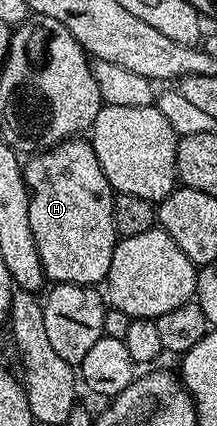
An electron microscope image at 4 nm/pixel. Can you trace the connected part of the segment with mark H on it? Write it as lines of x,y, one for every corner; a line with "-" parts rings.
77,136
67,142
59,142
48,150
39,151
27,159
22,166
24,183
28,185
28,207
30,208
30,232
34,232
34,244
38,244
38,256
42,256
44,277
49,283
78,284
79,286
96,286
103,283
110,272
110,260
114,256
114,248
118,241
114,224
114,191
110,180
106,180
106,172
102,172
102,164
98,164
98,156
94,156
91,141

